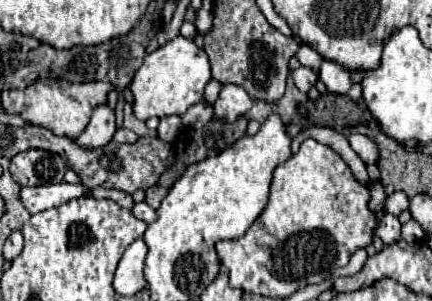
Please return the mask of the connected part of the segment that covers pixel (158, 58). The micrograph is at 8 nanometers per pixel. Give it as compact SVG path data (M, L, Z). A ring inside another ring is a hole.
M176 36L174 40L166 42L152 54L148 54L142 62L142 66L136 70L134 80L132 80L132 94L134 94L134 114L140 120L148 120L152 116L166 118L166 116L184 116L184 112L192 106L198 104L204 98L204 88L208 80L212 78L210 74L210 62L208 56L202 48L194 44L194 40Z

